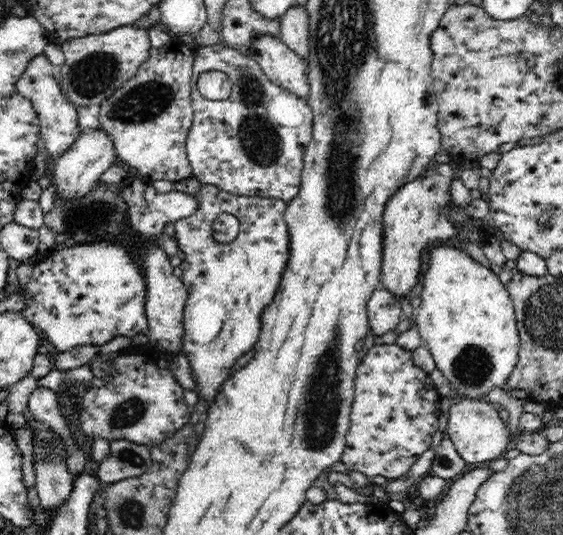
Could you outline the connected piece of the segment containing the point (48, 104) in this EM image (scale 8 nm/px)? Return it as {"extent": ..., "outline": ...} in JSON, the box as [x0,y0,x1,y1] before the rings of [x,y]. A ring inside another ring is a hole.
{"extent":[16,53,81,156],"outline":[[[39,53],[29,61],[25,73],[16,83],[17,93],[33,104],[39,118],[40,137],[45,141],[46,149],[54,156],[65,154],[81,129],[77,124],[77,107],[67,101],[62,94],[58,78],[58,67],[53,65],[45,54]]]}

